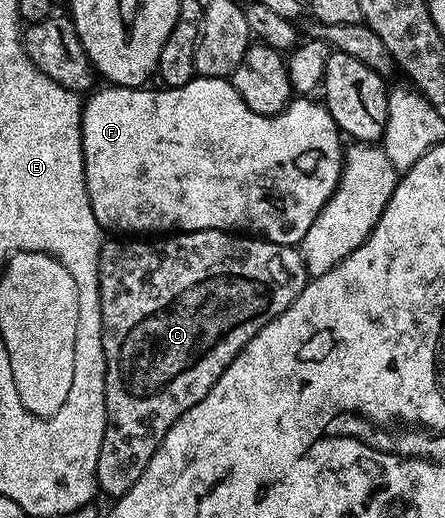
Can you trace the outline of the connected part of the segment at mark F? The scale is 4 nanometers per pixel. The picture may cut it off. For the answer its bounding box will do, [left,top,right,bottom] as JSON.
[81,75,343,245]

